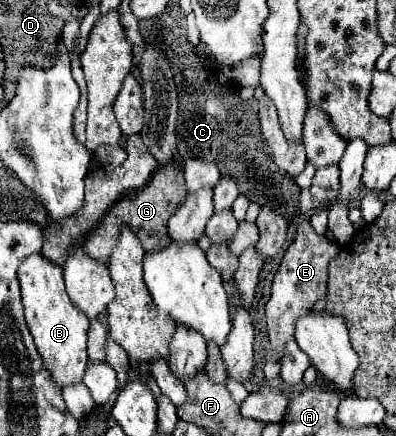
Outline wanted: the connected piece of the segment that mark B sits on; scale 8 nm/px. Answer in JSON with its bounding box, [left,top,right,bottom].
[19,255,89,391]

